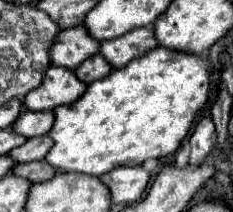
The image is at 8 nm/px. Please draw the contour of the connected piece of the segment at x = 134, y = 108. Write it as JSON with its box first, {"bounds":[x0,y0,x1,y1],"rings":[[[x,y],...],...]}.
{"bounds":[46,47,212,177],"rings":[[[166,47],[148,51],[146,55],[130,61],[126,67],[114,69],[106,79],[90,83],[82,99],[76,103],[54,109],[56,123],[48,133],[54,139],[54,147],[46,155],[46,161],[58,171],[76,171],[100,177],[102,173],[108,173],[120,165],[134,167],[142,165],[150,157],[172,155],[210,99],[210,75],[212,65],[202,55],[174,53]]]}

